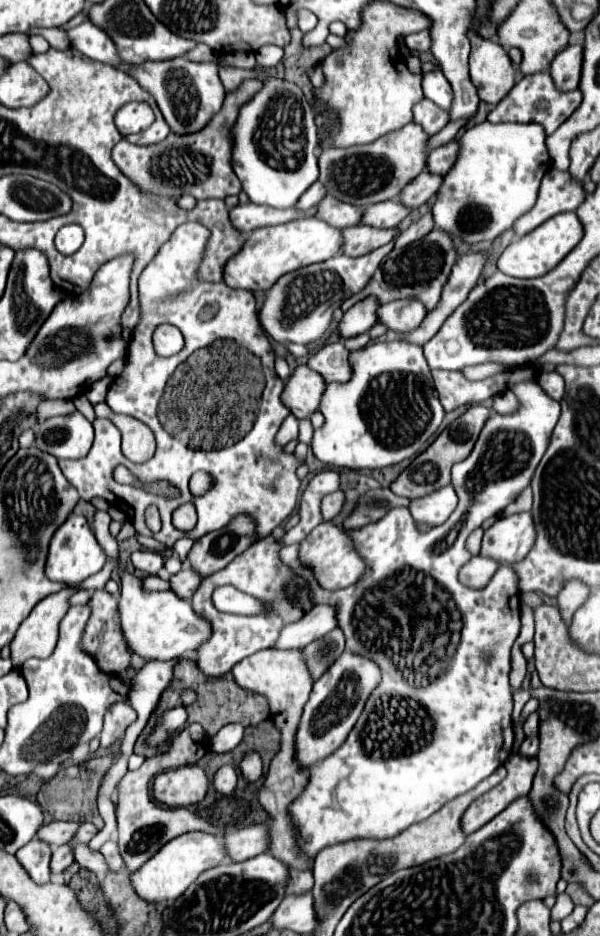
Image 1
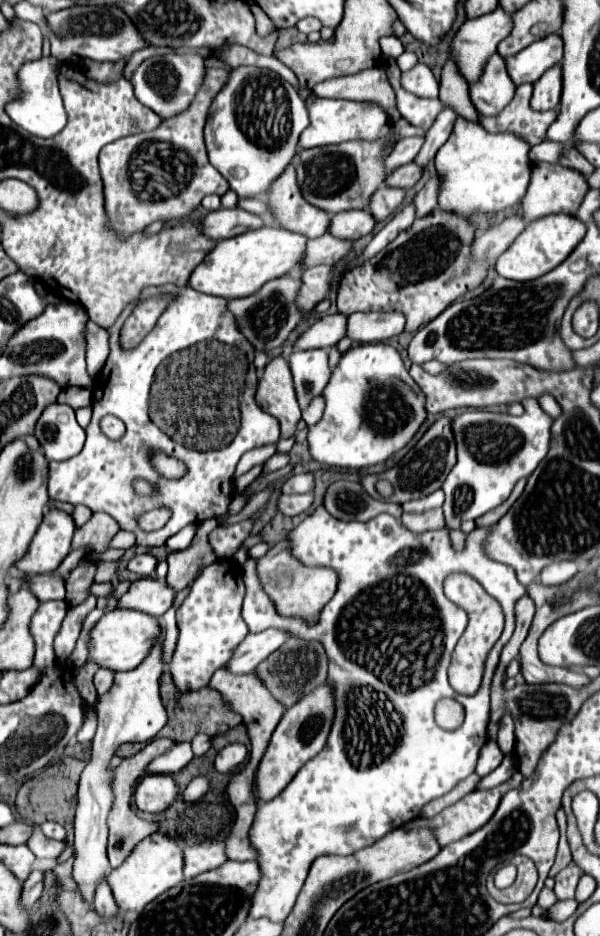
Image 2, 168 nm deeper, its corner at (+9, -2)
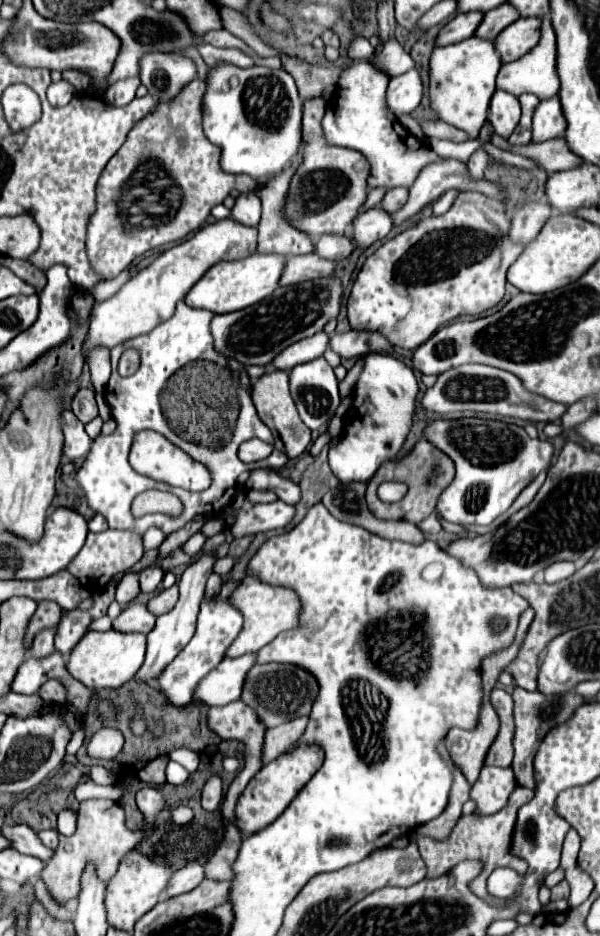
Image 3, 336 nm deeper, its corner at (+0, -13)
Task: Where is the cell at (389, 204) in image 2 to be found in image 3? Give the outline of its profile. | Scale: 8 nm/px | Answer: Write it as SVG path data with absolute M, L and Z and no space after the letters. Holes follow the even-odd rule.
M381 206L363 210L351 228L351 236L359 248L367 248L377 240L383 240L393 228L393 218Z

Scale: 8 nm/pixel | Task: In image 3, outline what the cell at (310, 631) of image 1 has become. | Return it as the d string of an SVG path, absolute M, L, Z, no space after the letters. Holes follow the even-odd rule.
M249 652L245 656L223 660L215 670L211 670L195 690L195 700L205 702L207 706L229 704L241 698L241 688L249 668L257 664L257 652Z

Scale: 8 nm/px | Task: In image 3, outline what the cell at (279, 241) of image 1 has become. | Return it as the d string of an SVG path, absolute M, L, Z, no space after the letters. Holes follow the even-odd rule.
M255 252L247 258L233 260L233 262L217 262L189 290L185 302L191 308L207 308L215 314L243 310L247 306L261 302L265 296L273 294L279 288L281 270L285 270L285 264L287 264L285 254L261 254L261 252Z

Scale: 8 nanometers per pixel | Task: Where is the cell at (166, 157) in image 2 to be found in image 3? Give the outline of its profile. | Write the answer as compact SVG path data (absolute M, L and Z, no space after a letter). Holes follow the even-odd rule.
M195 78L189 86L183 88L181 96L171 104L157 104L157 112L145 116L127 136L125 144L117 154L107 162L99 182L97 182L97 210L87 228L87 254L93 268L109 278L115 278L147 250L153 250L163 244L183 240L187 234L199 230L211 208L223 204L231 190L251 190L255 186L247 176L225 174L219 168L219 148L211 144L203 134L203 112L201 98L205 96L207 82Z

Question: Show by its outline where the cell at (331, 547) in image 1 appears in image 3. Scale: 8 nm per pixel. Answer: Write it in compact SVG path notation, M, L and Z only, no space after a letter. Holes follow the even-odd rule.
M257 576L243 578L243 584L231 594L231 600L243 612L245 624L243 624L243 630L237 636L237 640L227 650L227 658L235 658L235 656L241 656L247 652L257 652L265 644L275 640L281 632L293 630L301 624L301 600L291 590L293 588L273 588L271 584L257 580Z

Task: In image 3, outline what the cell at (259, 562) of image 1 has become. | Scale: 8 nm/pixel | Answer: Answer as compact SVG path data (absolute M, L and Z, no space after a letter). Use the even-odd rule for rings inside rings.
M211 596L201 602L201 612L197 618L195 636L179 652L179 656L163 670L163 674L157 678L161 692L169 698L171 704L175 704L175 706L191 704L197 684L205 678L205 674L209 674L213 668L217 668L217 664L225 658L229 644L233 644L233 638L237 638L237 632L241 632L241 628L243 628L243 616L233 606L233 602L229 598L217 600L215 596Z

